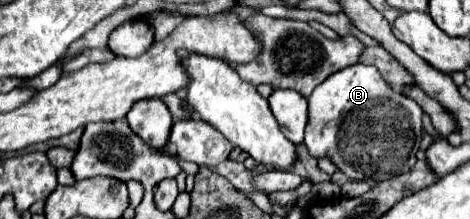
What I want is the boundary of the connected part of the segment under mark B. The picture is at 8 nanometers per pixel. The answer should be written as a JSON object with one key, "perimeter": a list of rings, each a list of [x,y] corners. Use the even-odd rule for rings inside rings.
{"perimeter":[[[353,64],[347,66],[335,74],[331,74],[323,84],[319,84],[313,94],[307,98],[308,102],[308,122],[305,128],[305,146],[315,158],[329,158],[347,178],[351,180],[387,180],[395,174],[409,172],[413,168],[415,152],[417,152],[417,138],[421,136],[421,106],[401,94],[395,92],[379,74],[375,66],[365,66],[365,64]],[[381,130],[391,130],[391,158],[381,154]]]}

